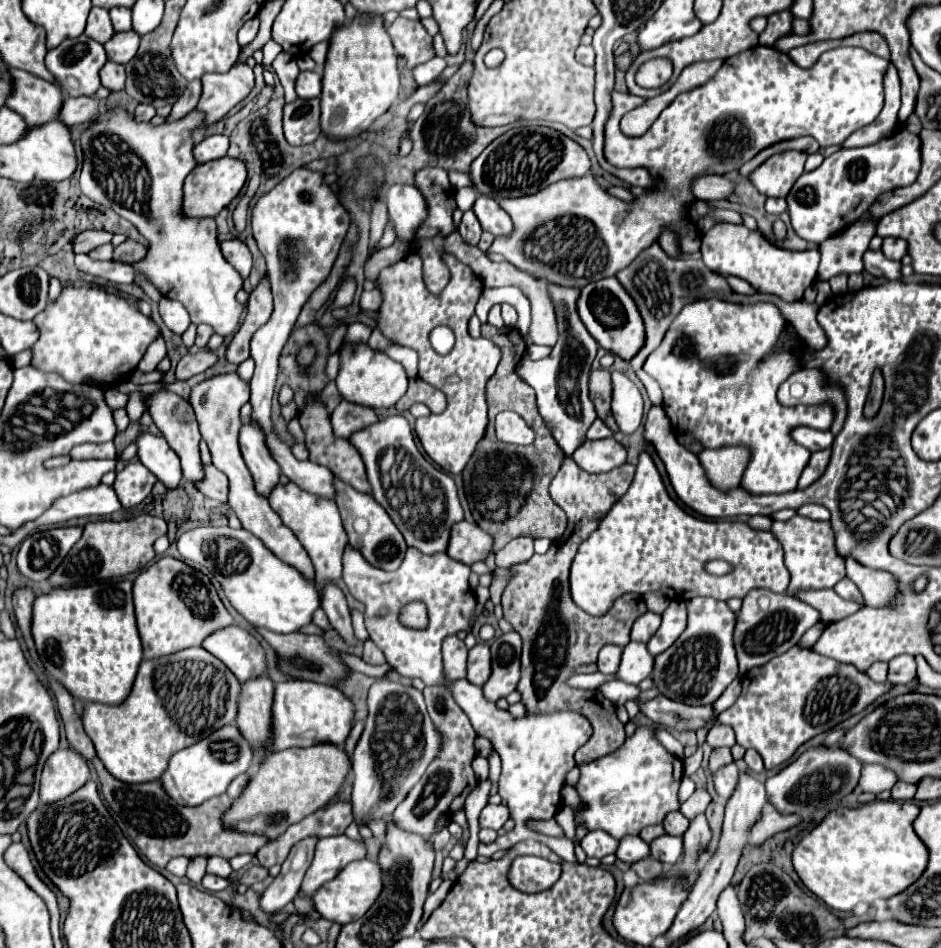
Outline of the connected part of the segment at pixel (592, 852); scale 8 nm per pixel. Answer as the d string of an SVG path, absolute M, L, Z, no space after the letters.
M594 830L594 832L588 832L582 838L580 846L586 852L586 856L590 856L590 858L604 858L604 856L616 852L618 840L612 838L610 834L604 834L600 830Z

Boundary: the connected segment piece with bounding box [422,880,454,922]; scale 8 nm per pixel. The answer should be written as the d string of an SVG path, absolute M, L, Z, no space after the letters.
M450 880L442 881L442 884L438 887L433 893L430 893L425 901L424 908L423 908L423 915L422 915L422 922L426 922L428 920L428 916L440 906L440 904L445 900L448 892L450 892L453 882Z

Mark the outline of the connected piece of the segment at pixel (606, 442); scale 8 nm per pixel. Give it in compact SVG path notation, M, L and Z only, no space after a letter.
M614 438L584 442L572 456L576 464L586 472L608 472L626 462L626 450Z

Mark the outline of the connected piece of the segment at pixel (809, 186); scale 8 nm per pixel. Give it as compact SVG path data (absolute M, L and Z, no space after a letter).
M900 130L888 140L866 148L846 148L828 156L820 168L802 174L788 194L788 212L796 234L808 242L822 244L830 236L854 224L876 198L888 190L910 186L920 172L920 138Z

